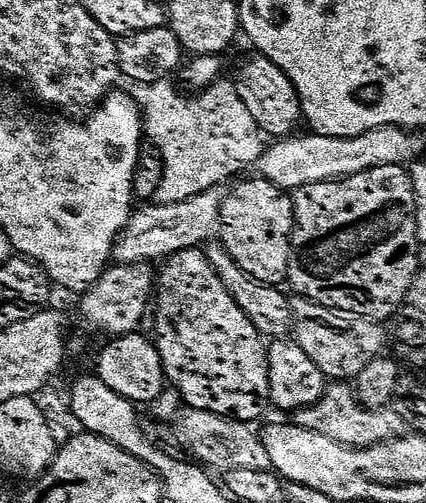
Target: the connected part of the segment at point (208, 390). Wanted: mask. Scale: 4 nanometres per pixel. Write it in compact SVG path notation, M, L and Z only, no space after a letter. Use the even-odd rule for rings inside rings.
M202 247L181 250L169 256L157 276L157 303L153 308L155 336L153 343L159 350L168 381L183 395L188 408L205 410L231 420L256 422L272 407L269 394L269 366L264 337L260 336L253 322L245 318L241 306L225 290L215 268L207 260Z

